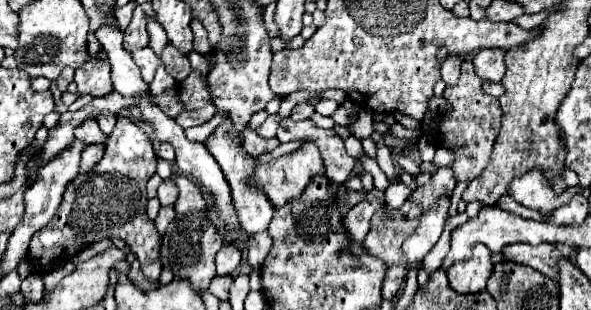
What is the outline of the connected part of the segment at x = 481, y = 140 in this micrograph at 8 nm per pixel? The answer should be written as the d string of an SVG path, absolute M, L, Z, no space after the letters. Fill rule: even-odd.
M470 60L462 62L460 82L456 86L448 86L444 90L444 98L448 98L452 112L442 116L434 140L436 144L444 144L456 152L456 162L452 166L456 172L456 180L472 180L488 164L492 144L500 132L500 118L502 118L500 104L496 98L482 92L482 80L474 74Z

